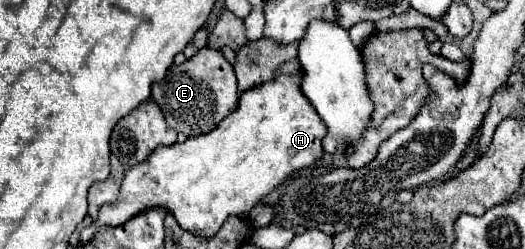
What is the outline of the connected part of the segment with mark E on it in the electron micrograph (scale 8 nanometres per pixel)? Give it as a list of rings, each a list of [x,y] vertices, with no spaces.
[[[206,46],[184,64],[172,66],[162,82],[152,84],[152,100],[160,106],[168,126],[176,132],[182,132],[186,136],[206,134],[238,108],[234,68],[220,50]]]

